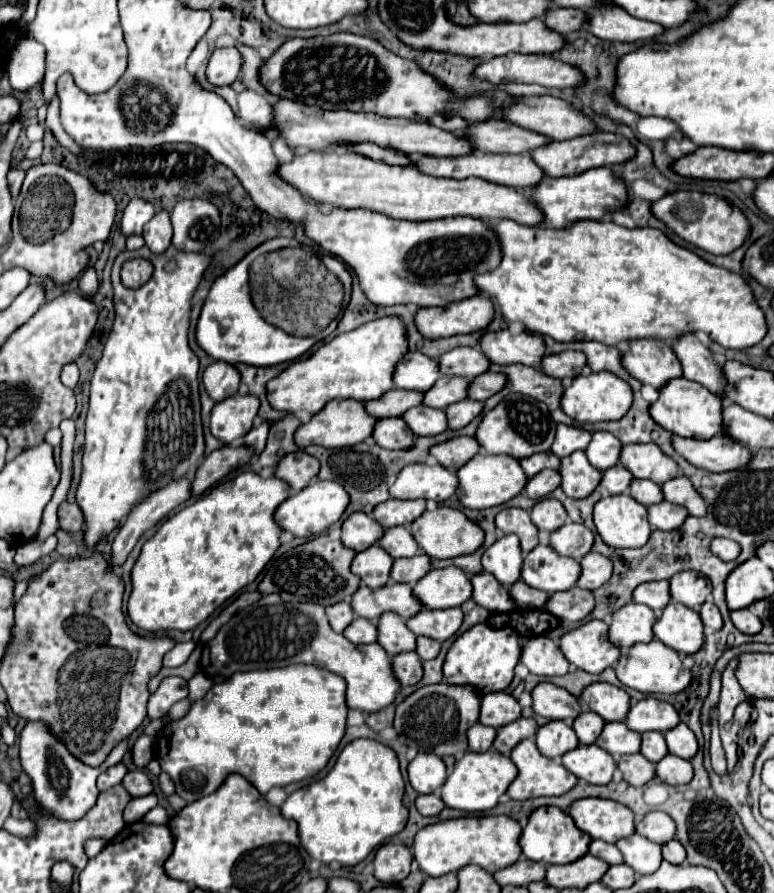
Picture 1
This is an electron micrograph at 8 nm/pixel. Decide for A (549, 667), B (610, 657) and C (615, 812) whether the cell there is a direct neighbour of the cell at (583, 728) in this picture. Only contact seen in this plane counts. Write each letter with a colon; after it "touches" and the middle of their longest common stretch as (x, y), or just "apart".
A: apart
B: apart
C: apart

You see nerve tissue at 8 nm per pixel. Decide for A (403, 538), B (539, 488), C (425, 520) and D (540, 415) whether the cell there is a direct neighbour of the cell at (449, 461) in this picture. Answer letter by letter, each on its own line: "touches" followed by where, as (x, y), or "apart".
A: apart
B: apart
C: apart
D: touches (478, 443)

